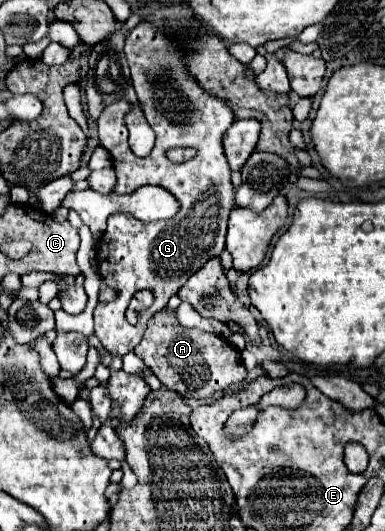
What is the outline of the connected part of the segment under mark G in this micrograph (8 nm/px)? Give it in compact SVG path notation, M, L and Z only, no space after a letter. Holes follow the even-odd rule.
M141 21L125 39L125 57L129 61L137 99L147 123L157 133L155 147L147 157L137 157L127 143L123 117L129 103L113 103L103 109L97 119L101 147L111 153L113 169L117 173L115 193L131 193L141 185L161 185L181 203L177 217L167 221L141 223L131 215L113 215L107 221L107 229L99 239L95 257L105 283L117 291L117 299L95 307L95 335L111 355L123 357L133 351L147 329L147 321L167 307L169 297L175 295L207 259L219 257L225 251L227 219L235 207L235 187L223 153L223 135L235 121L235 115L227 101L209 95L185 69L183 59L191 53L187 47L191 41L195 39L179 39L165 29L157 29L151 21ZM177 147L193 147L197 155L185 163L173 163L167 157L167 151ZM141 289L149 289L155 295L155 303L141 315L137 325L129 325L125 309L133 293Z

